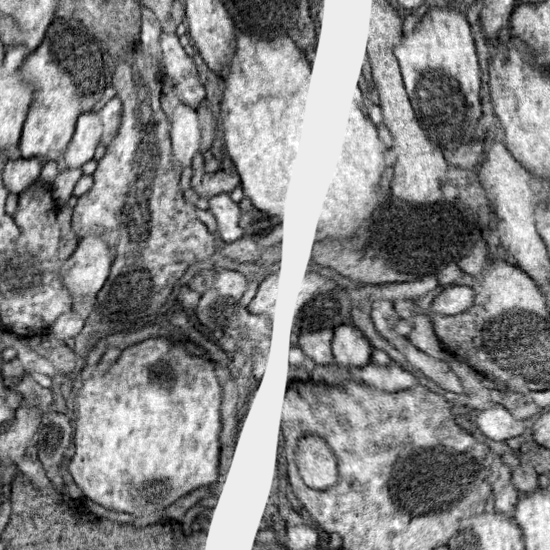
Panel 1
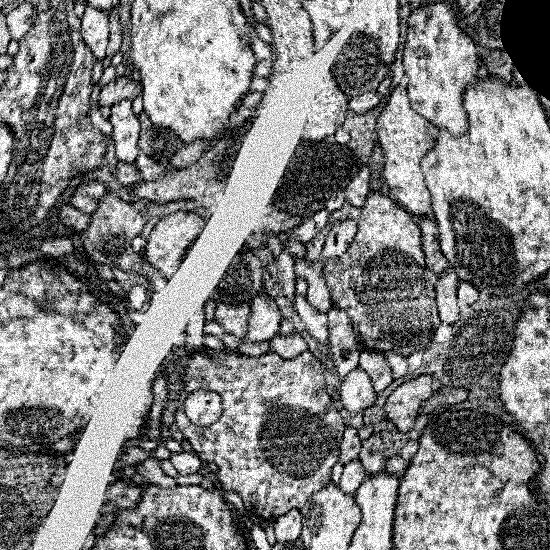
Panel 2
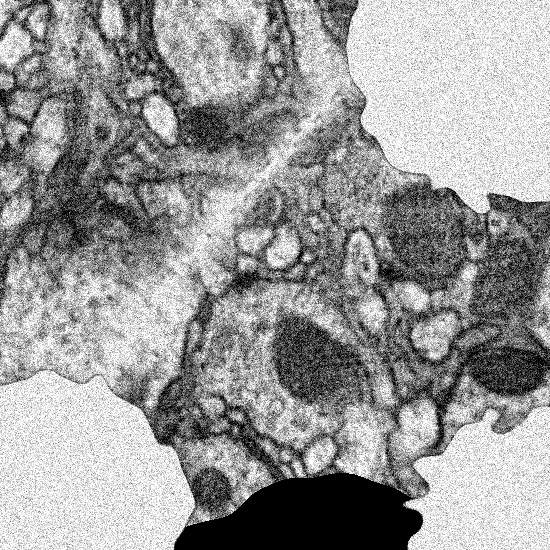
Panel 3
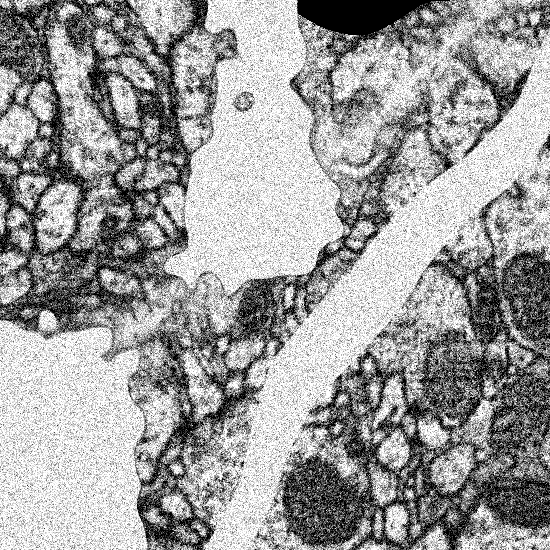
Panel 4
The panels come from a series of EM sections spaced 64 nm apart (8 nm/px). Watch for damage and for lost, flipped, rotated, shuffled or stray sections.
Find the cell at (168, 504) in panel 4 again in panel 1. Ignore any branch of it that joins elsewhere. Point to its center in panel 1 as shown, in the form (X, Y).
(303, 537)

